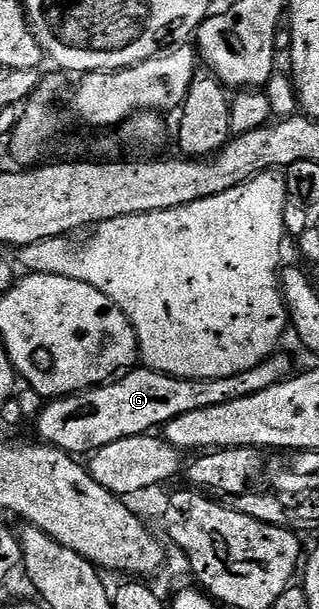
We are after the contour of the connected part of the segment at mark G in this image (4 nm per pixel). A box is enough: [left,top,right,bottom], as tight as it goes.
[37,352,292,456]

